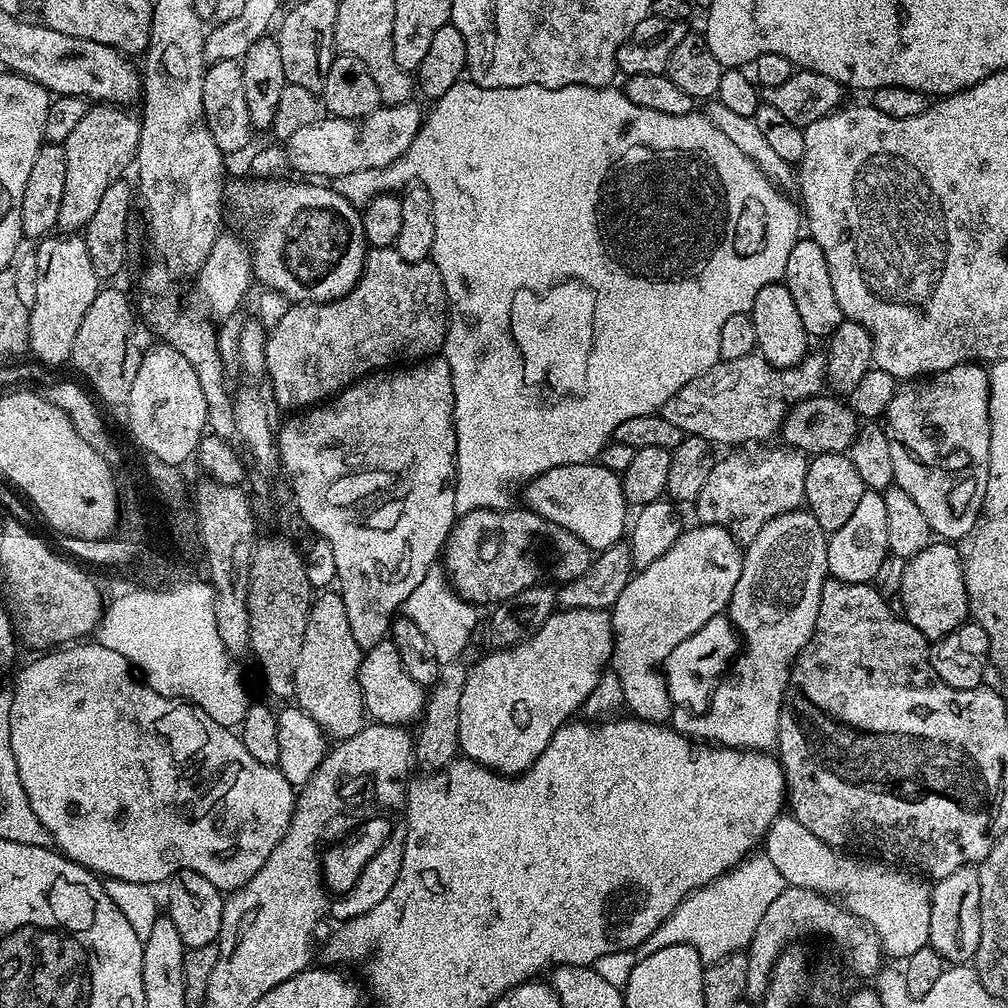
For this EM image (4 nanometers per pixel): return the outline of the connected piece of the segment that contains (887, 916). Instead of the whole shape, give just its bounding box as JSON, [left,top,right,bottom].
[762,814,932,960]

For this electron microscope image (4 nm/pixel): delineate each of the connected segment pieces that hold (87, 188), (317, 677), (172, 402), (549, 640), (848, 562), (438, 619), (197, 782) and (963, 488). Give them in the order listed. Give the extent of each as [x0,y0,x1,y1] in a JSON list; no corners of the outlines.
[[56,106,140,234],[294,590,366,742],[126,342,208,465],[459,608,612,776],[828,490,889,584],[402,566,478,664],[10,642,297,894],[886,362,990,542]]

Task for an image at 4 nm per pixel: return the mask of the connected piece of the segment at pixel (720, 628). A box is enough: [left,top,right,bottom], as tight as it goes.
[664,613,739,712]

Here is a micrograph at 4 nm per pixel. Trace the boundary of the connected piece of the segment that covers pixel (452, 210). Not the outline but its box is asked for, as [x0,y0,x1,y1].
[392,78,802,514]

